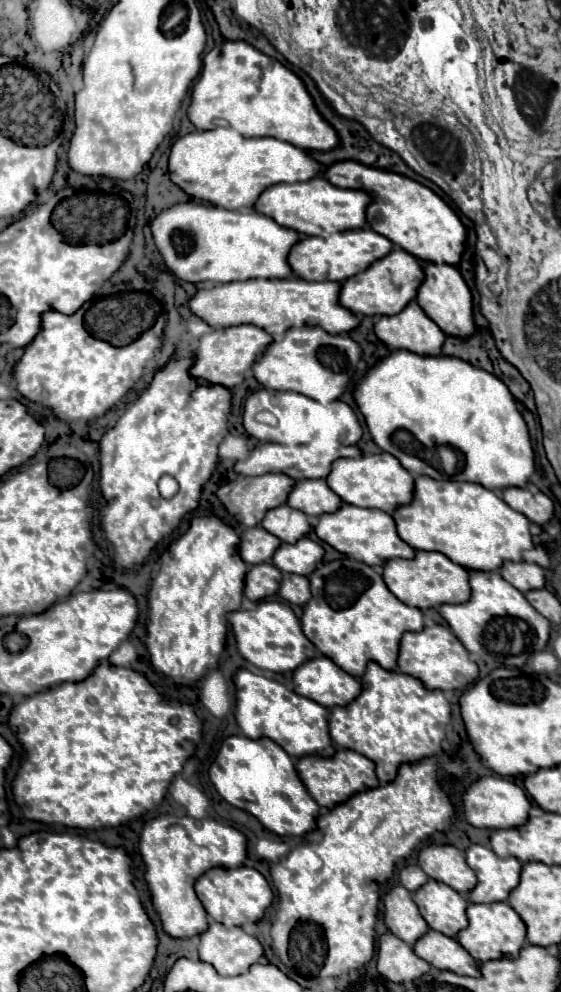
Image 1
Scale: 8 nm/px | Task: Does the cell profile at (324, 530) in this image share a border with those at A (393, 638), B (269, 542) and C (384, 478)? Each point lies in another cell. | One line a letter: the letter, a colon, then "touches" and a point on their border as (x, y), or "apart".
A: touches (363, 562)
B: apart
C: touches (368, 507)

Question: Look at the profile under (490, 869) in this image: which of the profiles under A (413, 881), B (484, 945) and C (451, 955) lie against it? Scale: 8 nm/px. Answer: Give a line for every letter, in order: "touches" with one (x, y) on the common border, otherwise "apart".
A: apart
B: touches (486, 903)
C: apart

